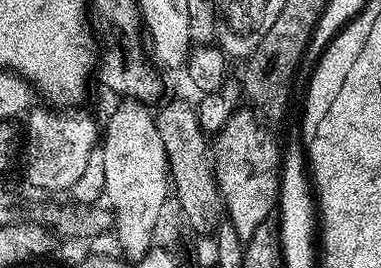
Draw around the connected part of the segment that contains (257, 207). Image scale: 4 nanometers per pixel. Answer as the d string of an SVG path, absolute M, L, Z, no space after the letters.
M251 112L248 113L233 113L214 137L216 186L224 200L226 221L245 239L254 235L254 227L269 220L277 208L282 158L281 150L276 150L275 139L260 129L261 122Z

